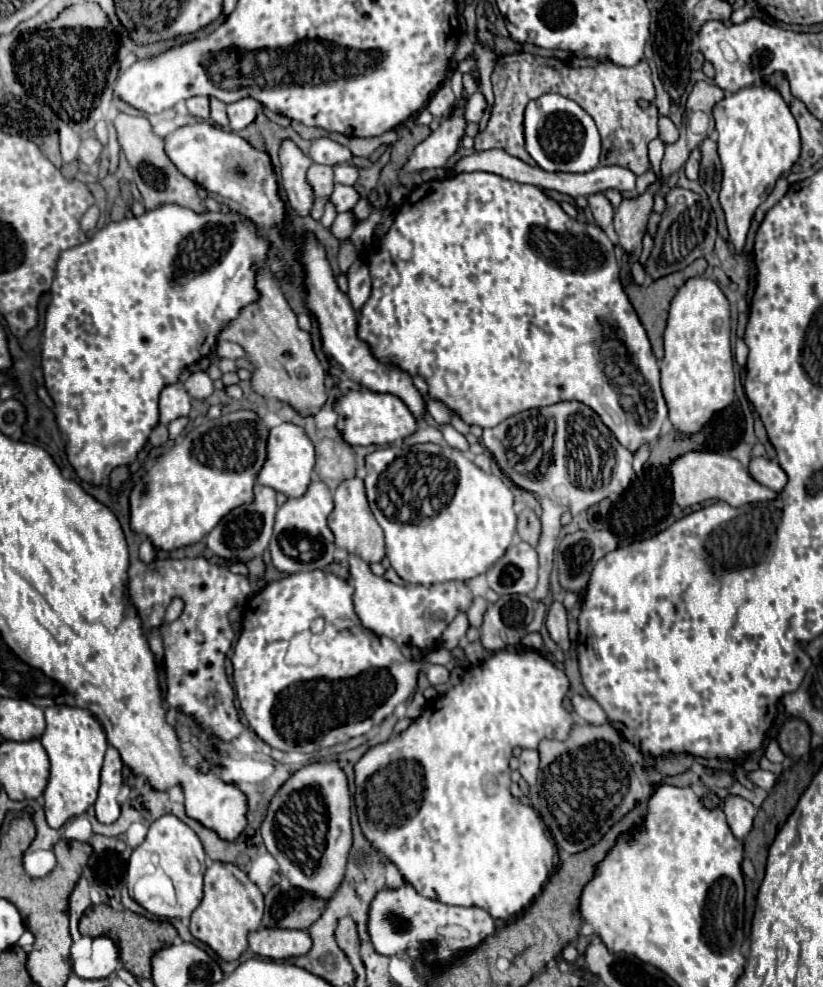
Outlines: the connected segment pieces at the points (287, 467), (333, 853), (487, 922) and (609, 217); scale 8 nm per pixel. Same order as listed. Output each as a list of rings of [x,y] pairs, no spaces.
[[[281,423],[271,429],[271,439],[267,441],[267,463],[259,471],[259,483],[285,493],[287,497],[301,497],[307,493],[311,475],[315,469],[315,447],[305,435],[305,431],[291,423]]]
[[[317,761],[295,771],[271,799],[267,815],[261,825],[261,835],[267,851],[275,857],[279,865],[279,873],[285,875],[291,881],[291,885],[303,887],[305,891],[311,891],[321,899],[329,899],[343,881],[347,855],[353,843],[351,793],[349,793],[347,775],[341,769],[341,765],[337,761]]]
[[[403,883],[399,889],[383,889],[375,895],[375,899],[371,901],[369,907],[369,923],[367,923],[367,931],[371,937],[371,943],[375,947],[375,951],[379,955],[387,955],[387,957],[397,957],[397,953],[407,955],[413,963],[421,963],[427,971],[429,969],[445,969],[449,965],[453,965],[459,957],[463,957],[465,953],[471,953],[473,949],[477,949],[483,939],[493,937],[497,933],[497,927],[493,925],[493,917],[487,915],[483,909],[479,907],[453,907],[453,905],[445,905],[433,899],[427,899],[423,895],[419,895],[411,883]]]
[[[589,195],[587,201],[589,201],[589,209],[591,209],[593,217],[595,217],[595,223],[601,229],[607,229],[611,225],[611,221],[613,221],[613,207],[605,199],[605,195]]]

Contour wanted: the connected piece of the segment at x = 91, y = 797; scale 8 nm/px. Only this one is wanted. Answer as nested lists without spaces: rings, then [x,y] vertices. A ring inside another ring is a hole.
[[[47,707],[45,709],[47,729],[41,735],[41,745],[45,747],[51,761],[51,777],[45,797],[45,815],[47,823],[53,829],[61,829],[71,817],[83,815],[89,807],[95,805],[101,767],[107,751],[107,737],[101,723],[87,709],[77,707]]]

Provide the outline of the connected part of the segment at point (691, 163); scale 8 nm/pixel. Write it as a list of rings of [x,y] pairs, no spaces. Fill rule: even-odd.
[[[695,149],[695,151],[689,155],[687,163],[685,163],[685,175],[687,175],[687,179],[691,179],[691,181],[695,181],[697,175],[699,175],[699,159],[701,159],[701,153],[699,153],[699,149]]]

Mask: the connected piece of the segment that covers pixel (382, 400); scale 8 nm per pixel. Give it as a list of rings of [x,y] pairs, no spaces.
[[[369,389],[347,391],[335,403],[335,411],[339,413],[337,429],[343,433],[343,439],[351,445],[389,445],[411,437],[417,431],[415,415],[397,395],[389,393],[373,393]]]

